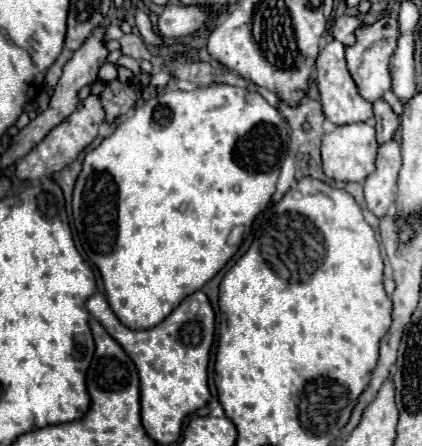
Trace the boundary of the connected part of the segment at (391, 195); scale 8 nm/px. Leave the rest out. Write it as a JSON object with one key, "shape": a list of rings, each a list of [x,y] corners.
{"shape":[[[397,140],[381,144],[377,154],[377,168],[365,180],[367,208],[377,218],[391,212],[391,204],[395,202],[399,168],[401,168],[401,144]]]}

